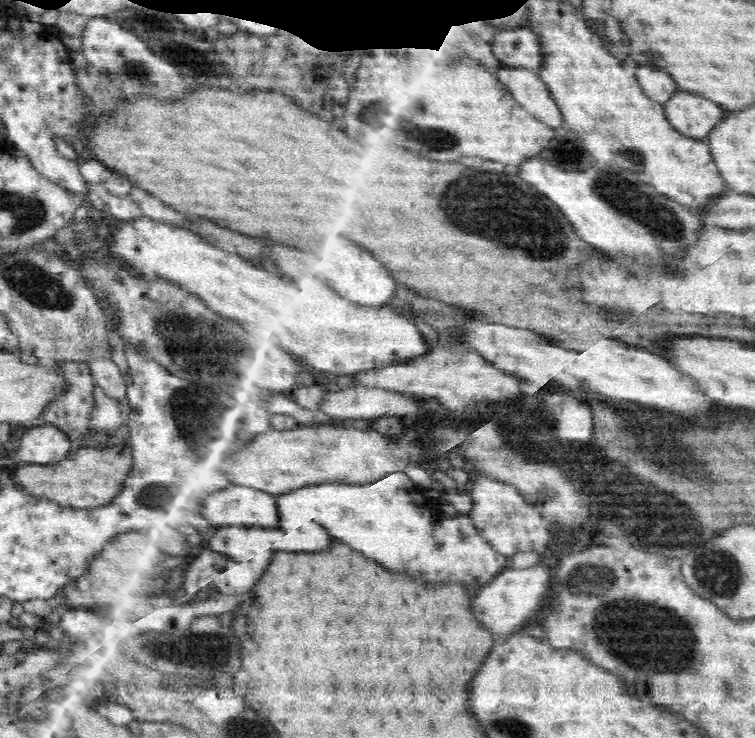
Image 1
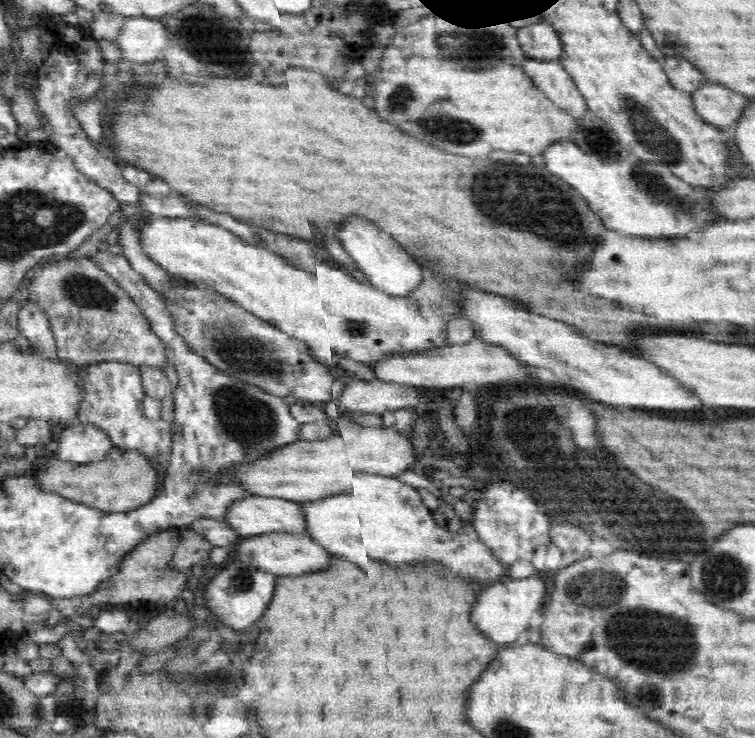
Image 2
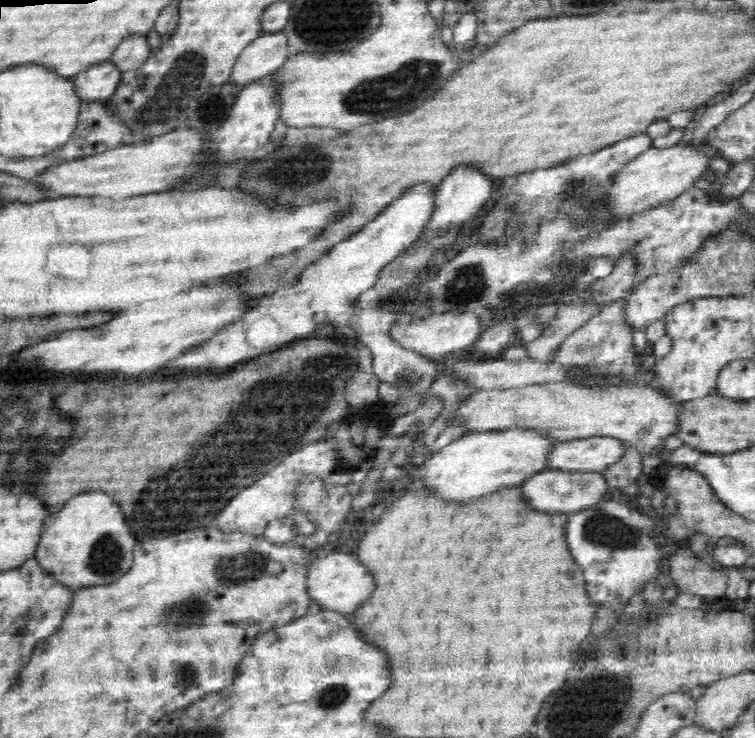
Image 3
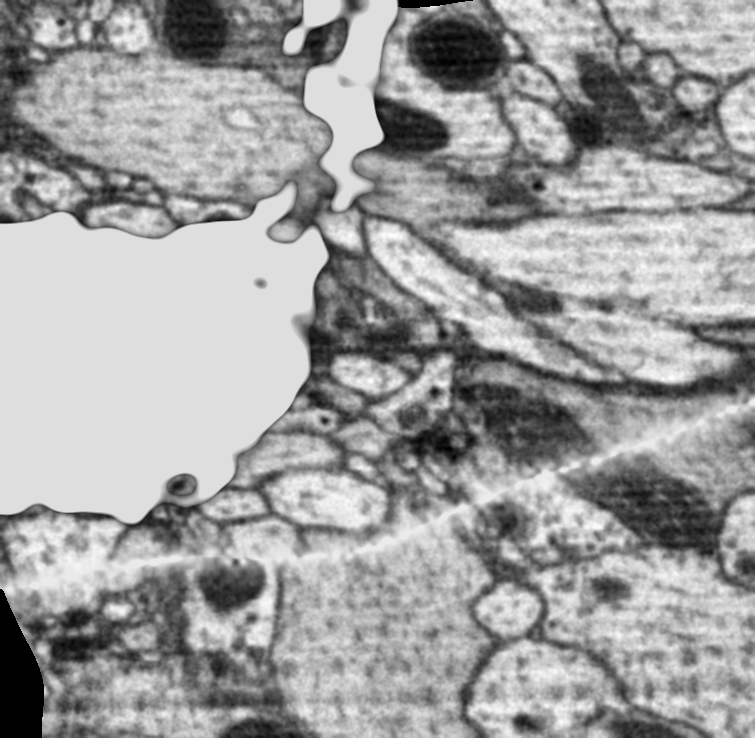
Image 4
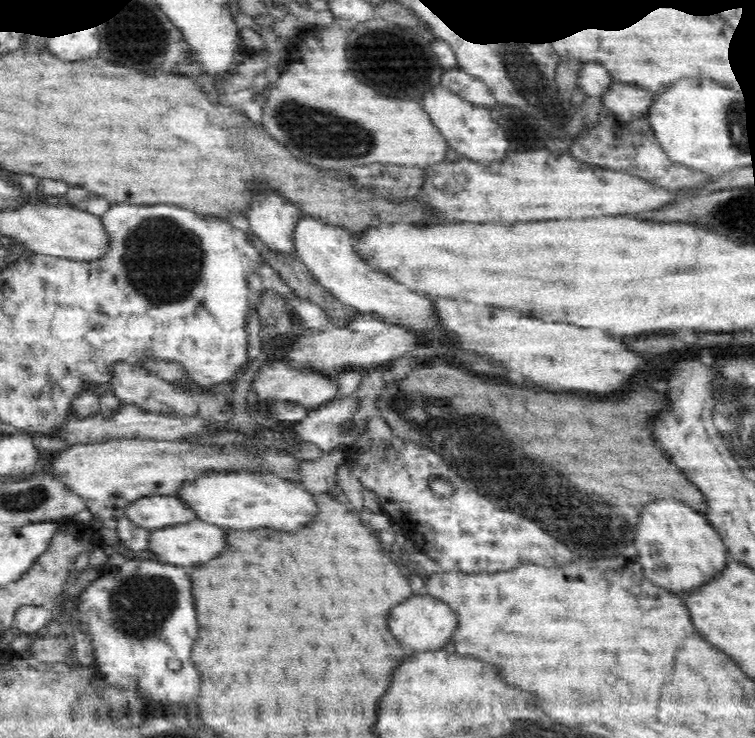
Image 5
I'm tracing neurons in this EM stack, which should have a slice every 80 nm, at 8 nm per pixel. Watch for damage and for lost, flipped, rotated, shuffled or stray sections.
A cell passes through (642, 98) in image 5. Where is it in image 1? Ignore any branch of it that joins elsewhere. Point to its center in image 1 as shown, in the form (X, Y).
(696, 116)

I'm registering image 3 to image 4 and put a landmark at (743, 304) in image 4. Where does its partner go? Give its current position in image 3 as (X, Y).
(71, 295)

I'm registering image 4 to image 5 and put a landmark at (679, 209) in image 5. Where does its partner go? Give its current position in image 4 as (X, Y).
(741, 202)

